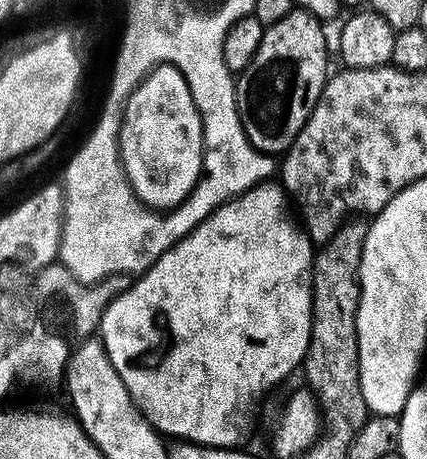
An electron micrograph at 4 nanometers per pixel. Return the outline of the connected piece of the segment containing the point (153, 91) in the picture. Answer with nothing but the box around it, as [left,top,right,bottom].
[118,69,208,221]

